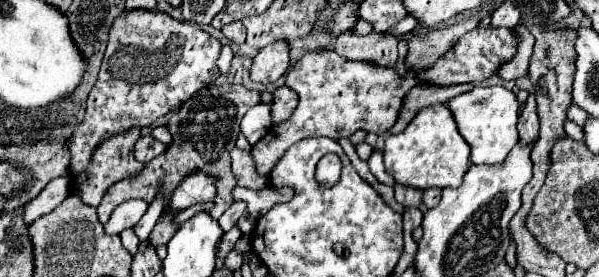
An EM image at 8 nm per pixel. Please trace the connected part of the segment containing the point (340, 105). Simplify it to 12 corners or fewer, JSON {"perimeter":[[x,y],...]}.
{"perimeter":[[310,51],[300,103],[252,147],[260,175],[304,137],[388,131],[418,71]]}

